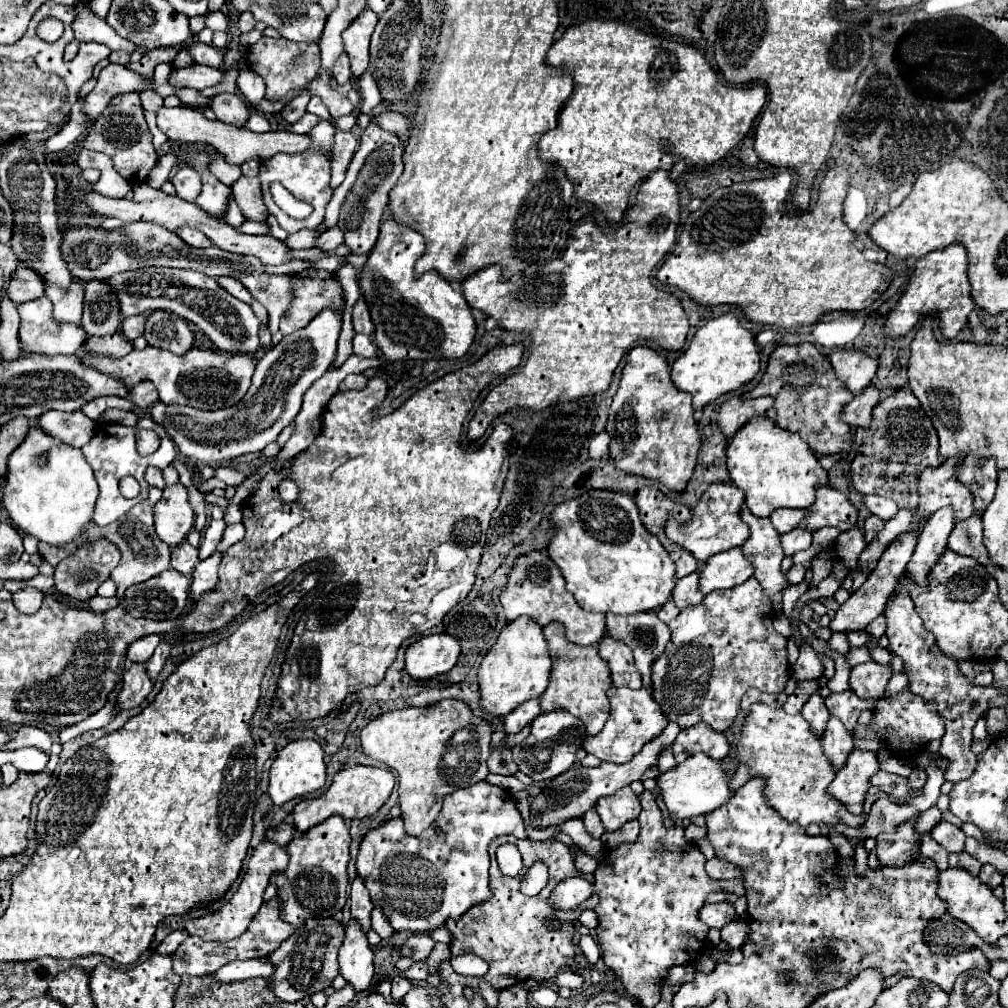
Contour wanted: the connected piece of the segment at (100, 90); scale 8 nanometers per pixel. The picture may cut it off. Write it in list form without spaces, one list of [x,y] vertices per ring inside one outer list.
[[[110,63],[108,67],[104,67],[98,75],[98,83],[94,87],[94,91],[90,91],[86,95],[86,107],[84,113],[90,119],[96,119],[106,105],[110,105],[110,101],[122,93],[132,93],[132,91],[142,91],[146,87],[152,87],[154,79],[152,77],[142,77],[134,71],[130,71],[124,65],[114,65]]]

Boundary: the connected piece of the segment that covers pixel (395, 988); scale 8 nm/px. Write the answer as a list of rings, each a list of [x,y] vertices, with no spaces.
[[[402,973],[394,975],[394,979],[392,979],[392,999],[394,1001],[400,1001],[410,989],[412,989],[412,981],[410,979],[406,979]]]

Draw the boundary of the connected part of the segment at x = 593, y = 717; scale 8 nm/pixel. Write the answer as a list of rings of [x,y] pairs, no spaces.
[[[550,623],[544,627],[544,635],[550,645],[552,655],[552,673],[550,673],[550,685],[542,693],[542,711],[554,711],[554,709],[568,709],[574,717],[582,719],[588,735],[596,735],[606,717],[608,717],[608,689],[612,687],[610,681],[610,667],[606,661],[602,661],[598,649],[594,645],[582,647],[566,641],[566,629],[562,623]]]

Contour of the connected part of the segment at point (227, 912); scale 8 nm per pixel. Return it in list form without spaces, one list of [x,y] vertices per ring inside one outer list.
[[[262,841],[250,861],[248,861],[248,869],[246,875],[242,877],[242,883],[236,887],[236,891],[232,893],[232,897],[228,901],[224,901],[220,905],[220,909],[196,917],[196,919],[186,919],[184,921],[184,929],[190,933],[190,936],[199,936],[206,941],[221,941],[226,942],[240,936],[248,929],[250,921],[254,919],[254,915],[258,913],[262,901],[264,901],[264,889],[270,881],[270,875],[276,871],[284,871],[288,867],[288,853],[284,847],[280,847],[274,841]]]

